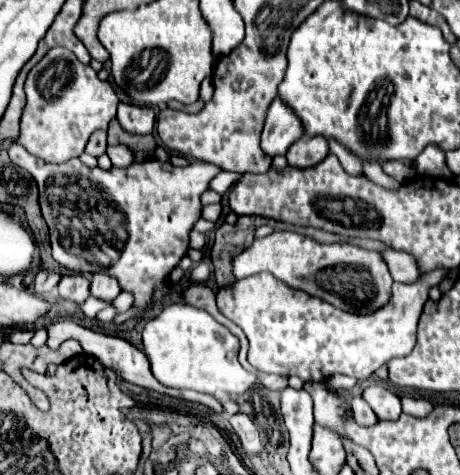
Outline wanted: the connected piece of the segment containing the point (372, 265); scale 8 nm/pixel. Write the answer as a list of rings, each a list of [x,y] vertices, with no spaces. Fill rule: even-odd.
[[[274,232],[266,238],[256,238],[250,248],[236,256],[234,276],[246,278],[258,272],[270,272],[288,286],[302,288],[352,314],[372,314],[392,298],[394,280],[378,252],[366,252],[348,244],[318,244],[294,232]]]

